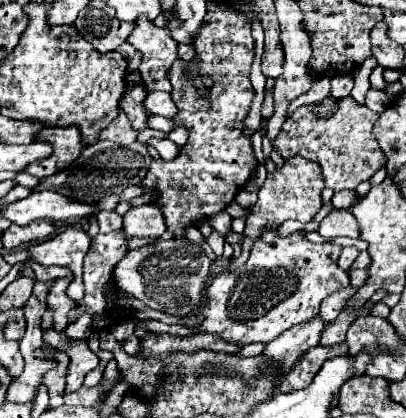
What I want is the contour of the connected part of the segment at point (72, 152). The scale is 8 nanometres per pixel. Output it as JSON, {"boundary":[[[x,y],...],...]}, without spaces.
{"boundary":[[[74,125],[44,127],[40,141],[48,141],[54,147],[54,153],[52,157],[48,157],[48,161],[36,161],[34,165],[28,165],[26,173],[38,179],[72,167],[74,161],[80,157],[82,149],[86,147],[86,143],[82,145],[82,135]]]}

